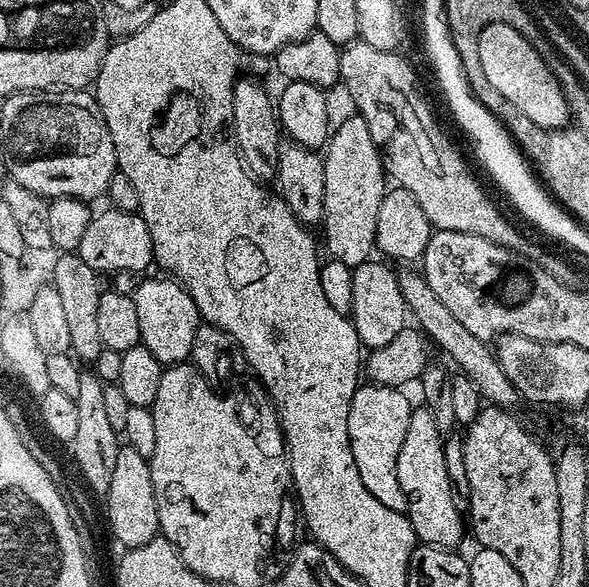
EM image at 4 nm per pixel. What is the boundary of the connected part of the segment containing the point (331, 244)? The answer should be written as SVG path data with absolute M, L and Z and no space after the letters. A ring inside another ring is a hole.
M352 112L352 115L341 124L340 127L331 131L330 137L326 143L326 149L323 151L322 157L324 159L324 171L326 172L326 192L324 193L324 221L322 223L322 231L324 230L324 242L322 238L322 246L329 250L331 257L335 261L346 264L353 268L360 266L363 262L369 261L373 257L374 251L376 250L376 229L378 228L378 208L382 204L386 193L386 162L382 157L382 150L376 147L376 142L372 139L373 127L369 124L364 115L359 112Z

